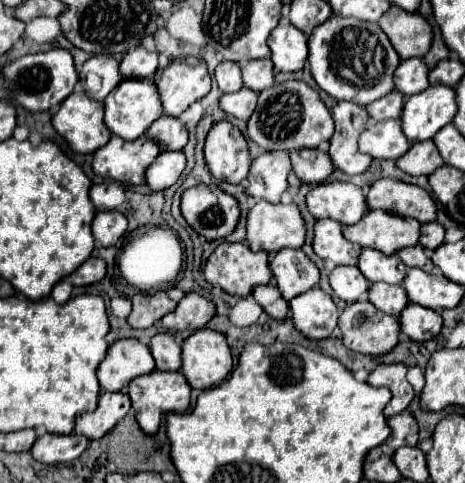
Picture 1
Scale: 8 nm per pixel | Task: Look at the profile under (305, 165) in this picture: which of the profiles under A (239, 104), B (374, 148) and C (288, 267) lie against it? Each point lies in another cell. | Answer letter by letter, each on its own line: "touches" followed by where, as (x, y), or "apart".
A: apart
B: apart
C: apart

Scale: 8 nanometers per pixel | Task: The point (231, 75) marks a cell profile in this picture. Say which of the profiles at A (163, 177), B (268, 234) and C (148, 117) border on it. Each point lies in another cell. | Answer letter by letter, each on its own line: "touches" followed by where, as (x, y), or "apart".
A: apart
B: apart
C: apart

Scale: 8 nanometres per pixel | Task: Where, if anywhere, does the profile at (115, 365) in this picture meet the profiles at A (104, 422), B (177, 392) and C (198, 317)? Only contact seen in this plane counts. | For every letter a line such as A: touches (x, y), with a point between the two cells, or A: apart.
A: touches (114, 391)
B: touches (139, 375)
C: apart

